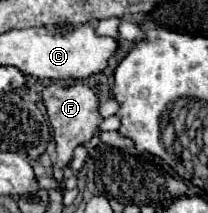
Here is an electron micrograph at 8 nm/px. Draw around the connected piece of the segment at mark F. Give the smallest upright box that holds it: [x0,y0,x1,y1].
[40,82,102,184]

